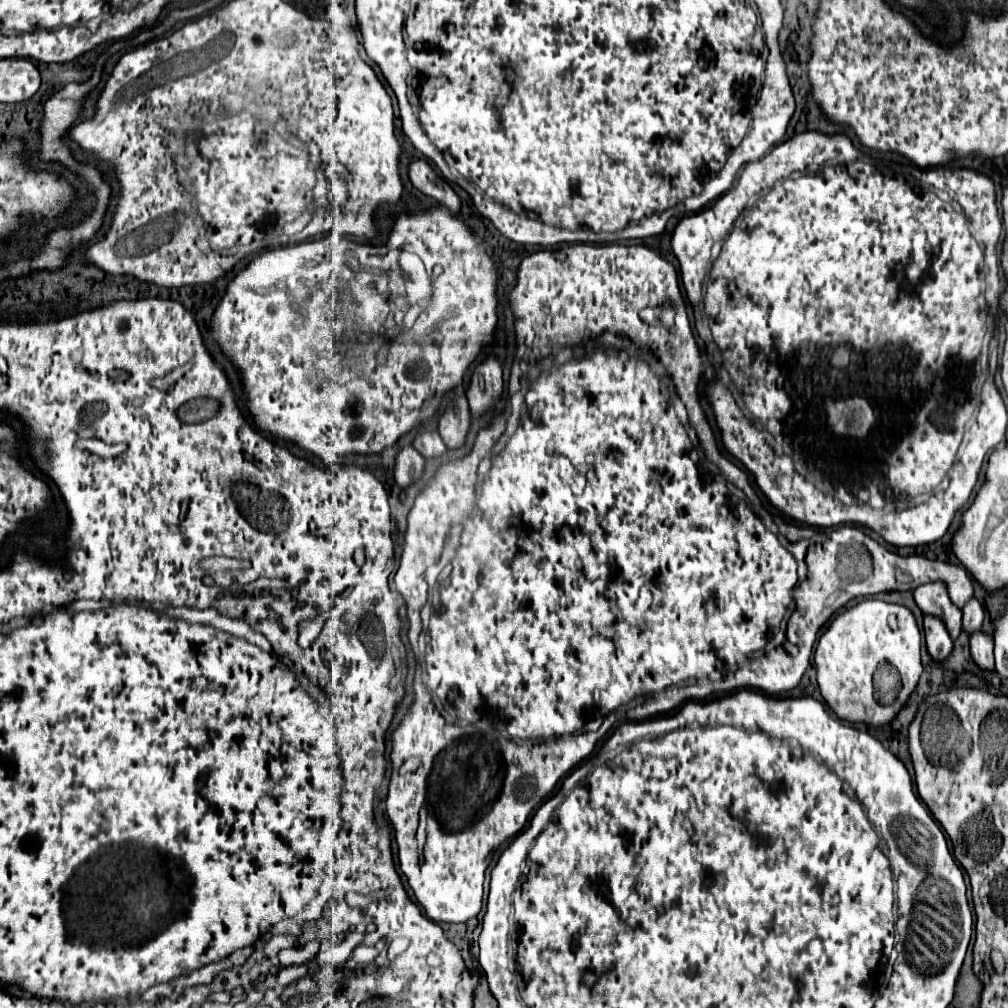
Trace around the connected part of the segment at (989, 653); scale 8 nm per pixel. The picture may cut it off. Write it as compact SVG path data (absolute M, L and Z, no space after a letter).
M983 631L971 635L971 657L983 671L995 671L993 663L993 639L987 637Z

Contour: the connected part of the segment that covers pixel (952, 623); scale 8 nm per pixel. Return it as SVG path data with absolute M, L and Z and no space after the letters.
M943 583L921 585L913 591L913 597L915 597L915 603L923 615L933 615L933 617L941 619L953 641L959 637L961 611L955 609L955 605L951 603L951 599L947 595L947 587Z

